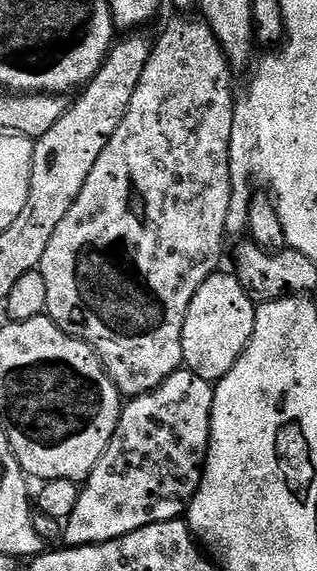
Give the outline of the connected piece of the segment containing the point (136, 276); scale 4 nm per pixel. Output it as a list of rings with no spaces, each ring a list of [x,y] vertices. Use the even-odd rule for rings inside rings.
[[[189,17],[173,18],[177,19],[171,20],[162,29],[161,36],[156,36],[153,52],[147,61],[147,69],[143,69],[143,77],[139,77],[139,89],[135,89],[135,97],[131,97],[131,105],[127,109],[123,121],[119,121],[119,129],[115,129],[115,137],[111,137],[111,141],[107,141],[103,153],[99,153],[99,161],[95,161],[95,169],[91,169],[91,173],[87,173],[87,185],[83,185],[83,193],[79,193],[79,197],[75,197],[75,205],[71,205],[71,209],[67,209],[67,217],[63,217],[62,223],[59,224],[59,229],[55,229],[55,237],[51,237],[51,242],[47,244],[47,253],[43,253],[43,261],[39,268],[43,273],[43,281],[47,281],[47,314],[49,318],[53,320],[55,325],[59,325],[59,329],[63,329],[63,333],[67,333],[76,339],[81,339],[87,345],[91,345],[97,350],[97,355],[101,358],[102,365],[105,366],[105,372],[108,373],[113,384],[117,386],[118,391],[125,397],[145,395],[148,391],[156,389],[163,381],[167,381],[167,377],[171,377],[177,371],[182,370],[185,361],[183,357],[183,321],[187,321],[187,309],[191,305],[199,285],[203,285],[203,281],[207,281],[207,277],[214,274],[220,268],[217,266],[221,263],[221,250],[225,247],[227,213],[231,209],[233,186],[231,185],[231,169],[229,168],[229,142],[231,141],[233,109],[235,106],[235,94],[233,95],[233,75],[235,75],[235,71],[234,68],[229,66],[229,58],[223,53],[221,43],[215,37],[215,33],[210,29],[208,23],[197,17],[194,17],[194,19],[185,19]]]

